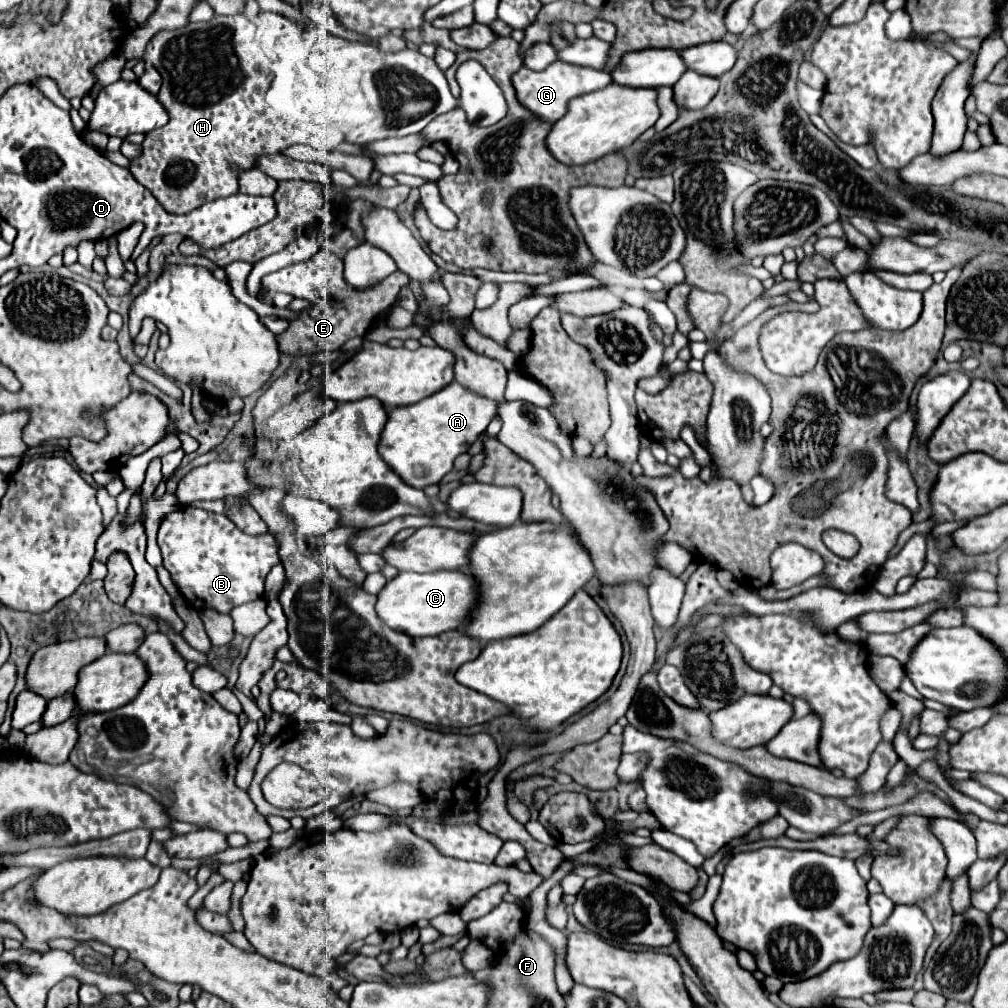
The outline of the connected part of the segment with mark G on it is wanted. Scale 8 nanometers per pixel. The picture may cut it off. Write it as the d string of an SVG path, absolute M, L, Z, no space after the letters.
M555 60L549 68L541 70L541 72L533 72L525 66L519 68L517 74L511 76L513 80L513 88L517 92L517 100L529 110L533 112L539 120L547 122L547 124L553 124L557 122L561 116L565 116L565 110L567 110L567 102L575 96L581 96L581 94L587 94L587 92L593 92L593 90L601 90L605 88L609 82L611 82L611 76L609 72L605 70L593 70L593 68L585 68L585 66L575 66L575 64L569 64L569 62L561 62L561 60Z

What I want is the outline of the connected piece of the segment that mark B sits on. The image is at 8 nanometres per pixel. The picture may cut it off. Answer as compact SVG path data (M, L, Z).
M193 506L179 508L165 518L165 524L159 528L159 548L175 586L195 610L213 608L217 612L229 612L239 604L261 598L265 576L277 564L273 534L249 536L225 514Z

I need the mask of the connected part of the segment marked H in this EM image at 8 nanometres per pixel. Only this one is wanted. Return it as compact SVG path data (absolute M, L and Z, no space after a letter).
M215 14L209 22L159 32L147 46L145 60L163 76L159 100L169 112L169 124L145 134L143 154L131 162L129 170L171 214L187 214L205 202L237 194L237 172L254 167L253 148L269 148L269 154L283 154L289 148L289 138L283 136L291 136L291 130L287 130L289 134L281 130L285 124L279 124L283 122L279 104L275 104L275 100L271 104L269 98L269 86L275 84L275 76L265 72L267 56L255 42L253 32L255 26L245 16Z

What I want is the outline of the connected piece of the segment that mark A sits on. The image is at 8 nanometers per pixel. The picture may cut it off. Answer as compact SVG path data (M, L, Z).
M451 382L417 404L393 408L377 448L381 458L405 484L413 488L439 484L441 478L453 470L453 460L469 450L495 414L497 406L493 400L481 398L461 384Z

